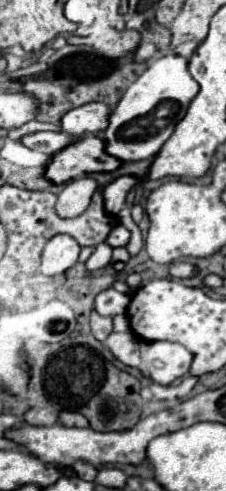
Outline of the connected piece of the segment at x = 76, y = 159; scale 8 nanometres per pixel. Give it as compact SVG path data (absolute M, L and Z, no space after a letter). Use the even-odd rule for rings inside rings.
M85 136L57 152L47 166L45 178L53 184L65 184L81 174L93 172L113 172L121 166L119 158L111 158L105 152L101 136Z

